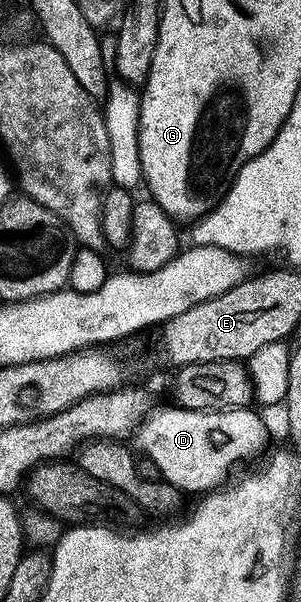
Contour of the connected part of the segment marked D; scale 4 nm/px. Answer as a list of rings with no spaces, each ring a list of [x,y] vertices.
[[[152,409],[140,422],[137,439],[140,448],[147,453],[148,460],[159,469],[158,477],[173,484],[184,495],[202,496],[220,489],[232,477],[231,469],[238,462],[255,457],[258,459],[268,449],[267,426],[261,415],[254,414],[254,409],[172,409]]]

